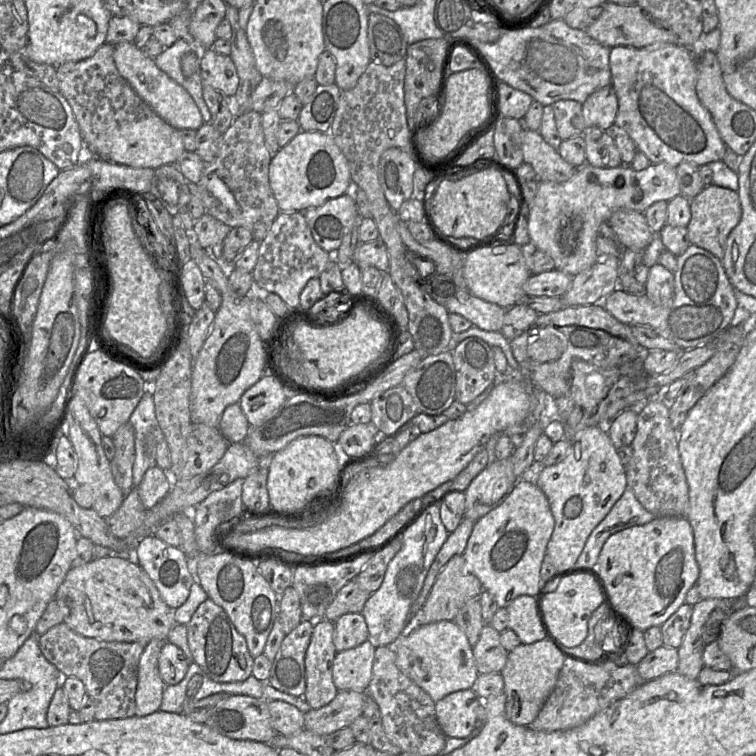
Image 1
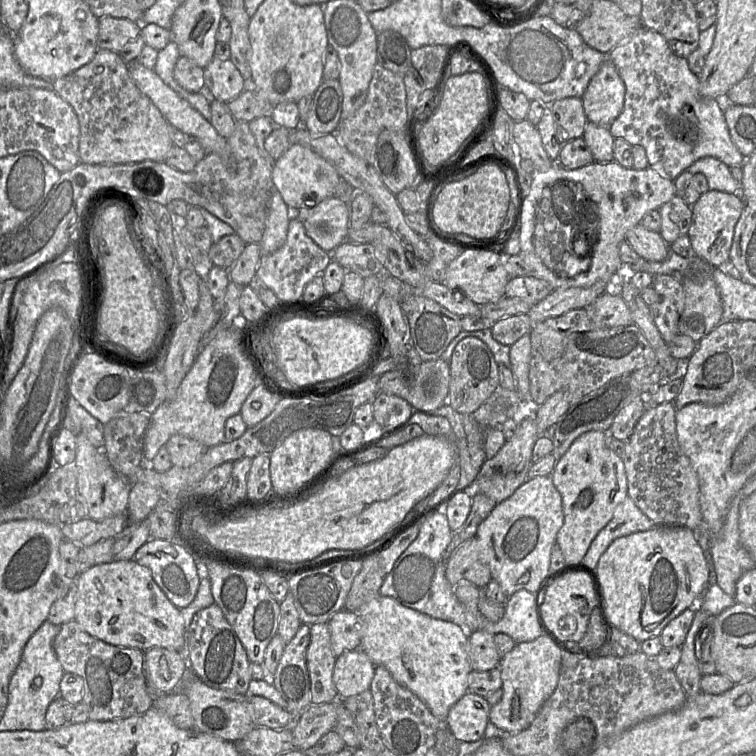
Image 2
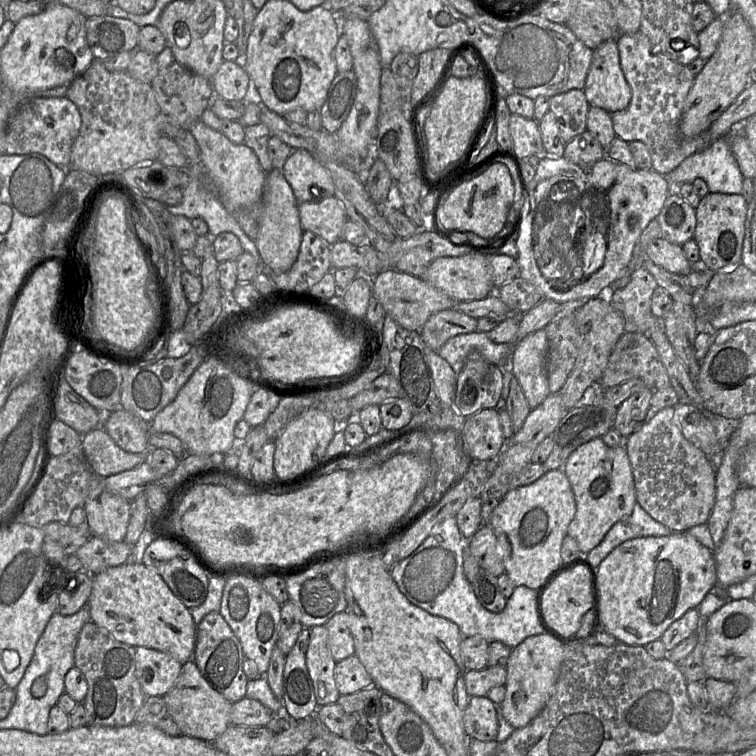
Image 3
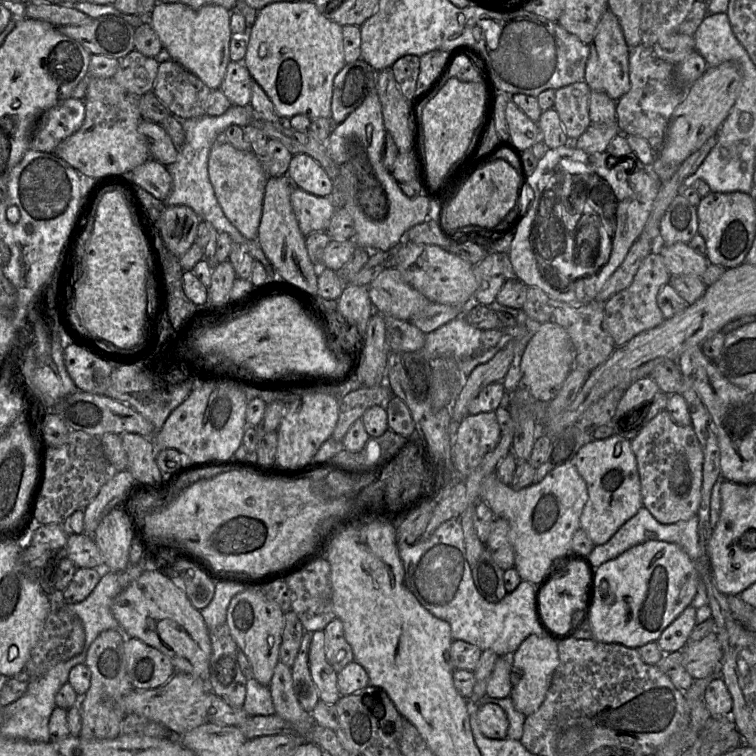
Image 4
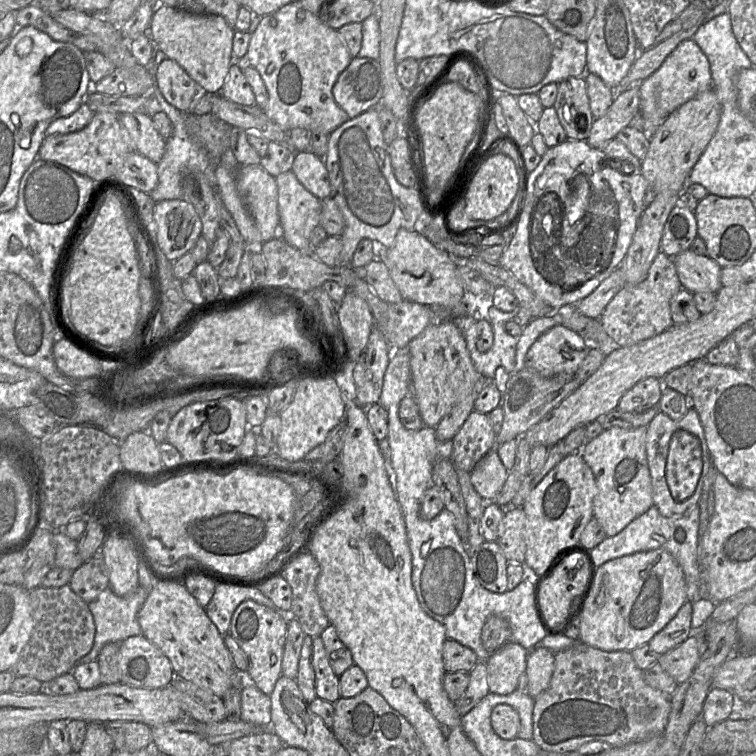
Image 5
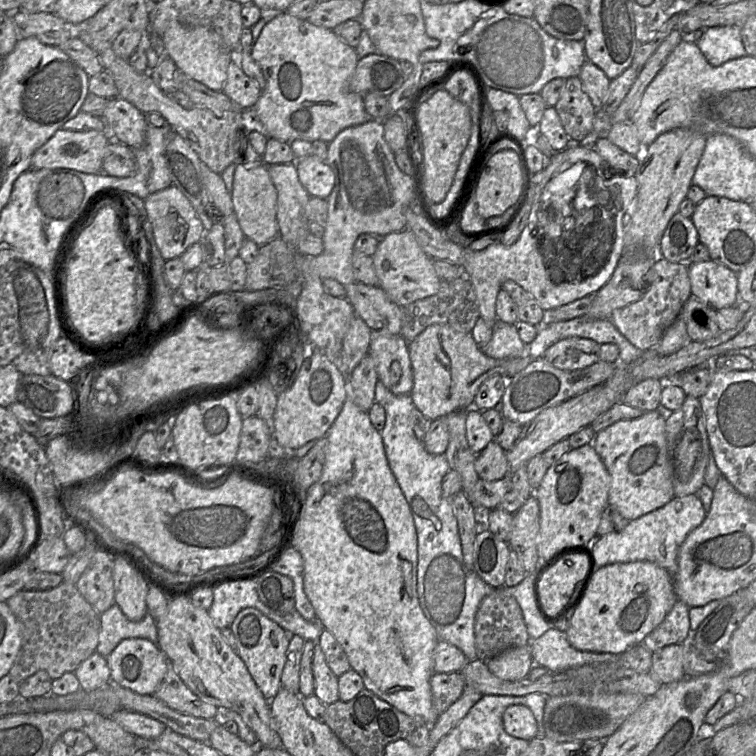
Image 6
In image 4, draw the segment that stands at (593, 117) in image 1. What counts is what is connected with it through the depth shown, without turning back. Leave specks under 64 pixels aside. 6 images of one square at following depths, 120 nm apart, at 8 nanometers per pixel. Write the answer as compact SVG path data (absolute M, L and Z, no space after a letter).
M609 9L601 17L589 46L590 54L586 63L584 81L591 91L603 92L611 99L618 101L630 89L629 47L617 17Z

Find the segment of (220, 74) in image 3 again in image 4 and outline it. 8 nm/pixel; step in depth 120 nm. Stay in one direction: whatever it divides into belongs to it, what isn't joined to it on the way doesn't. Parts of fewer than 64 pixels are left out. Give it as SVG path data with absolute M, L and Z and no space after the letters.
M230 61L220 90L232 105L249 106L251 102L252 76L243 62Z

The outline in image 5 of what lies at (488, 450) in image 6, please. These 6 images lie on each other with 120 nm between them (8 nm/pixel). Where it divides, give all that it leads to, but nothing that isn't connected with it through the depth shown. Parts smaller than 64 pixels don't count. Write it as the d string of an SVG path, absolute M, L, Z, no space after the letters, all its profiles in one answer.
M494 447L471 471L471 483L485 501L492 501L502 490L508 474L509 471L503 465Z

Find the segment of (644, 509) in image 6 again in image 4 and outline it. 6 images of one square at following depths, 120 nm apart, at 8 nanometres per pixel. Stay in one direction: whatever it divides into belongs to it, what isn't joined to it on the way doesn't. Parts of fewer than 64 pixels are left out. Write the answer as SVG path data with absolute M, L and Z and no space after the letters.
M617 434L602 440L592 440L580 448L570 462L584 479L588 491L588 500L580 517L580 529L586 532L595 545L602 545L643 506L631 441Z

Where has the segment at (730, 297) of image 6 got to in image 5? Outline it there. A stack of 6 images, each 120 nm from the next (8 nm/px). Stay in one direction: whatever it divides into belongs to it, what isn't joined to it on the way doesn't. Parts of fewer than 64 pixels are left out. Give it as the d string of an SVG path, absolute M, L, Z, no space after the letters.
M690 249L673 258L682 288L691 292L717 293L722 287L722 268L710 257L700 256Z

